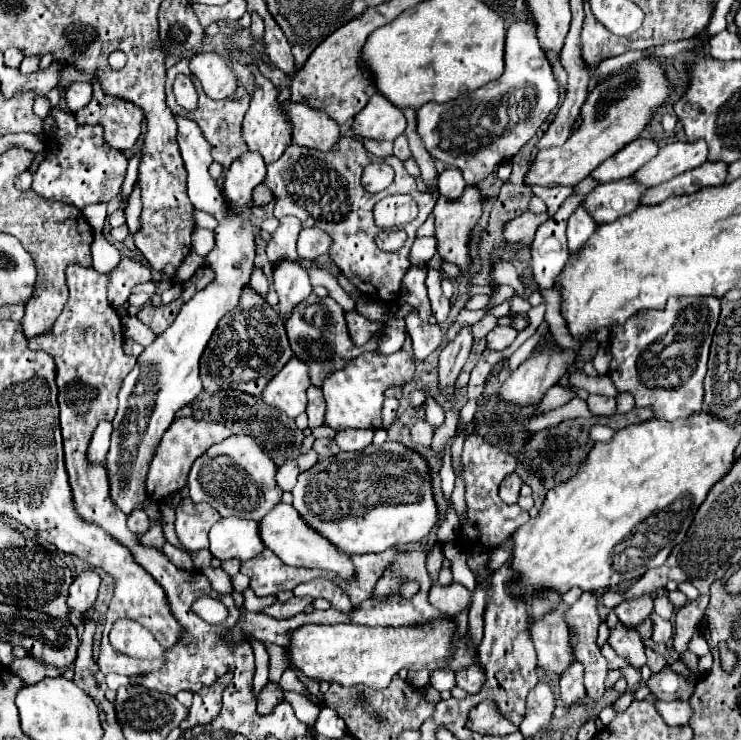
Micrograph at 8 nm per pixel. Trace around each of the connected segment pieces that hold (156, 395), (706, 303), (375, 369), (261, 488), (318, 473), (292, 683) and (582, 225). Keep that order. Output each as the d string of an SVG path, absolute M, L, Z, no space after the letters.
M176 117L176 121L178 121L178 145L188 171L188 197L194 209L206 211L218 221L218 227L214 229L216 245L204 257L206 267L214 271L214 279L210 285L198 291L180 309L174 323L164 333L156 335L152 345L148 345L140 353L136 367L128 373L120 389L120 395L118 395L120 407L112 421L114 431L112 431L112 445L108 451L106 465L108 465L108 479L110 479L110 495L126 515L130 515L132 509L146 499L144 479L148 473L148 463L152 461L152 451L156 451L164 431L170 427L174 413L180 407L192 403L202 391L200 369L198 369L200 357L212 333L216 331L218 321L226 313L238 307L240 295L248 287L248 281L252 277L254 255L256 255L254 253L256 229L252 221L248 217L242 217L230 207L222 189L208 173L208 165L212 163L212 157L210 157L208 141L204 139L200 127L184 117Z
M670 297L666 309L646 309L632 315L624 325L610 327L610 379L618 391L628 391L636 399L636 407L652 407L654 417L676 421L702 411L702 381L706 375L706 361L712 333L720 315L718 297Z
M400 349L394 355L378 355L364 353L356 357L348 367L332 373L324 379L322 393L326 399L326 425L336 431L344 429L382 429L382 403L385 399L384 392L389 387L403 386L410 382L415 374L415 363L412 357Z
M230 435L224 439L224 443L216 443L216 447L210 447L204 455L200 455L192 471L188 475L188 487L190 487L190 499L194 503L208 503L212 505L222 517L244 517L244 519L262 519L266 513L270 513L280 501L282 501L282 489L276 483L276 465L272 459L256 445L256 441L248 435Z
M386 441L376 447L374 443L362 451L354 453L338 453L328 459L320 459L312 469L300 473L296 487L292 489L294 507L300 511L304 521L310 527L316 527L320 535L336 543L340 551L354 553L380 553L390 547L418 543L438 525L440 513L432 493L432 475L428 469L428 461L414 449L398 443Z
M292 673L282 675L280 687L284 691L304 691L304 685L302 685L302 681L298 681L298 675L292 675Z
M578 207L570 219L568 219L568 229L566 229L566 237L568 237L568 251L570 257L576 255L580 251L580 247L584 247L584 243L590 239L590 235L596 231L596 221L592 217L592 213L584 207Z

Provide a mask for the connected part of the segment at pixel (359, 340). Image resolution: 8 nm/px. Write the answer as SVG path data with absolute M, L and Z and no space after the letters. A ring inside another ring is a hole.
M350 311L345 314L346 323L348 323L348 331L350 331L350 337L356 345L364 345L374 333L374 323L368 321L366 317L363 317L356 311Z

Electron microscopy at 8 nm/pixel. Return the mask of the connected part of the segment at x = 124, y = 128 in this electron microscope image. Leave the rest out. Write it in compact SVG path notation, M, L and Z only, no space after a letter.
M92 79L92 101L74 113L80 125L102 125L104 141L112 149L128 151L142 133L144 111L128 99L108 95L98 79Z

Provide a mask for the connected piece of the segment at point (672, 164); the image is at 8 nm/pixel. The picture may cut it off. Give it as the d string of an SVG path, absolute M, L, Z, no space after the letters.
M698 139L694 143L672 143L660 149L660 153L648 161L634 177L646 185L654 187L664 181L670 181L672 177L690 171L694 167L700 167L708 159L708 145L704 139Z

